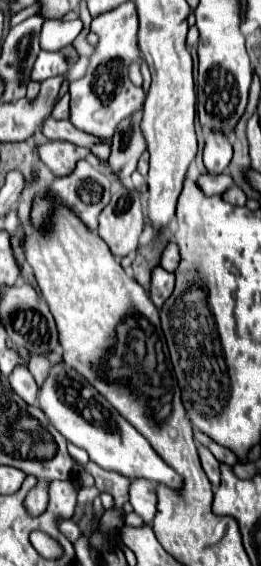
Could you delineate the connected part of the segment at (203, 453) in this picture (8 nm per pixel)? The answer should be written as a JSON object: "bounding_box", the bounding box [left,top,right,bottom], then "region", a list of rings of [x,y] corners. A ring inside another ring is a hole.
{"bounding_box":[196,443,220,489],"region":[[[202,443],[196,445],[198,447],[198,453],[200,453],[200,461],[202,461],[202,469],[206,471],[210,483],[212,483],[212,489],[218,489],[220,485],[220,469],[218,469],[218,459],[210,453],[208,447],[204,447]]]}

